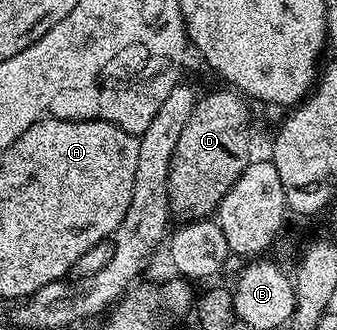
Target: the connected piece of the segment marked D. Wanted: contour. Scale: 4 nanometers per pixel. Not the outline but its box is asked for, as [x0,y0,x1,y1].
[167,88,253,220]

